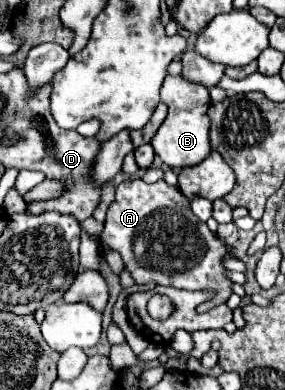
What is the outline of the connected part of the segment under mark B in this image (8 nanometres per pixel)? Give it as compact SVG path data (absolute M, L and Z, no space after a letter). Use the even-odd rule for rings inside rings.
M166 77L160 89L160 101L168 105L168 117L152 139L156 155L162 159L162 163L166 163L172 169L192 167L204 161L206 155L212 151L208 139L208 129L210 129L208 107L212 103L208 89L202 85L194 85L182 77Z

